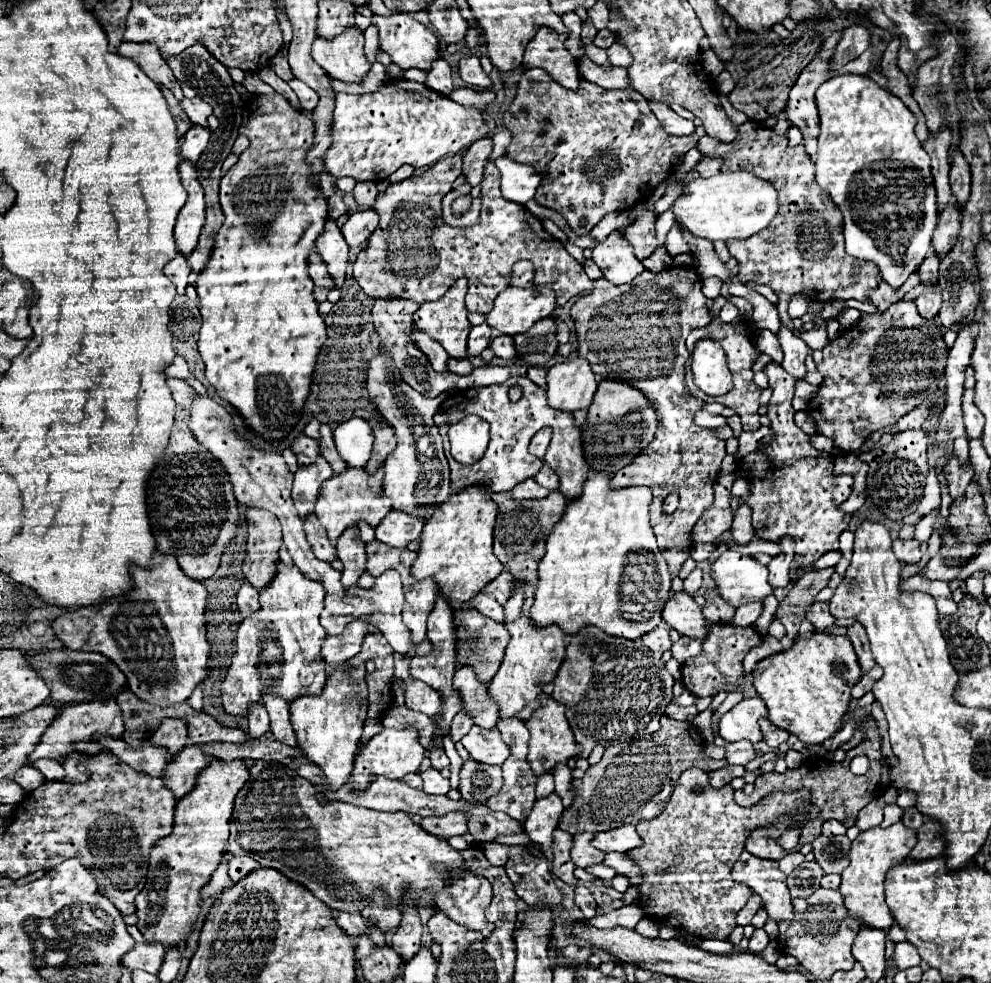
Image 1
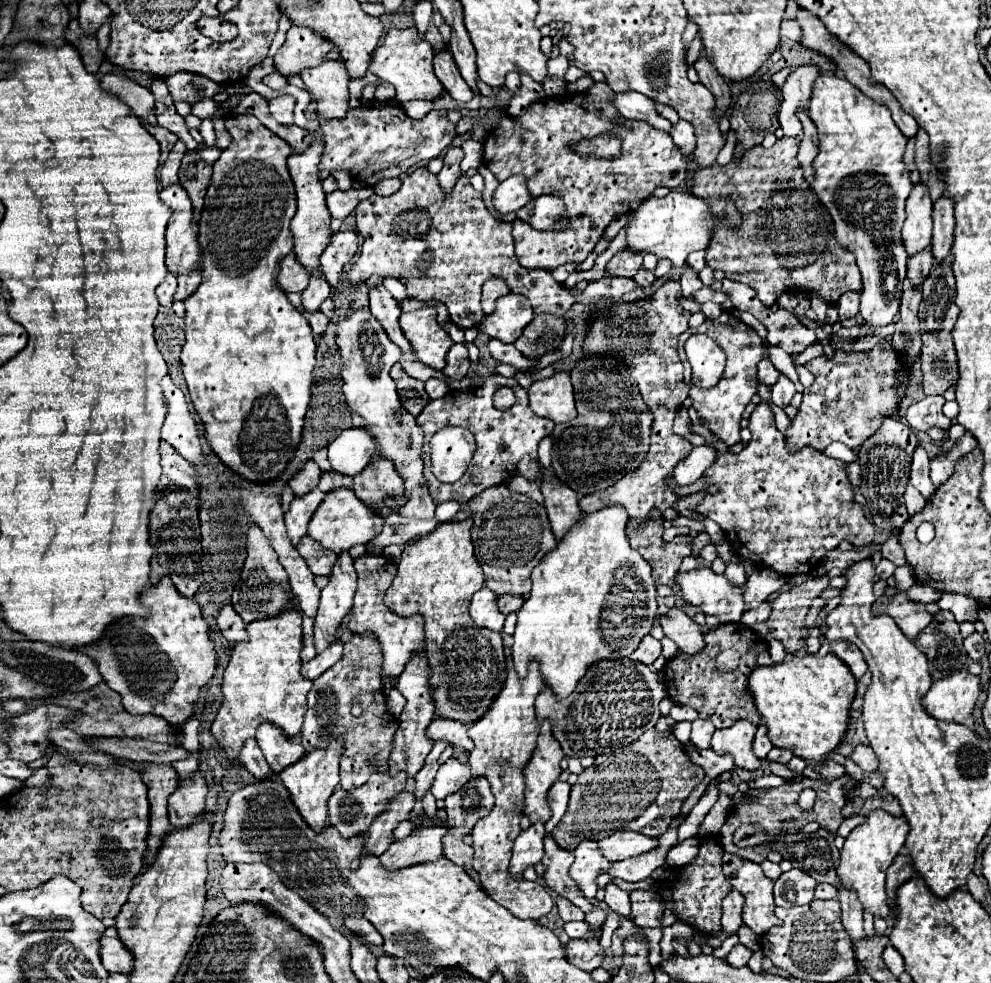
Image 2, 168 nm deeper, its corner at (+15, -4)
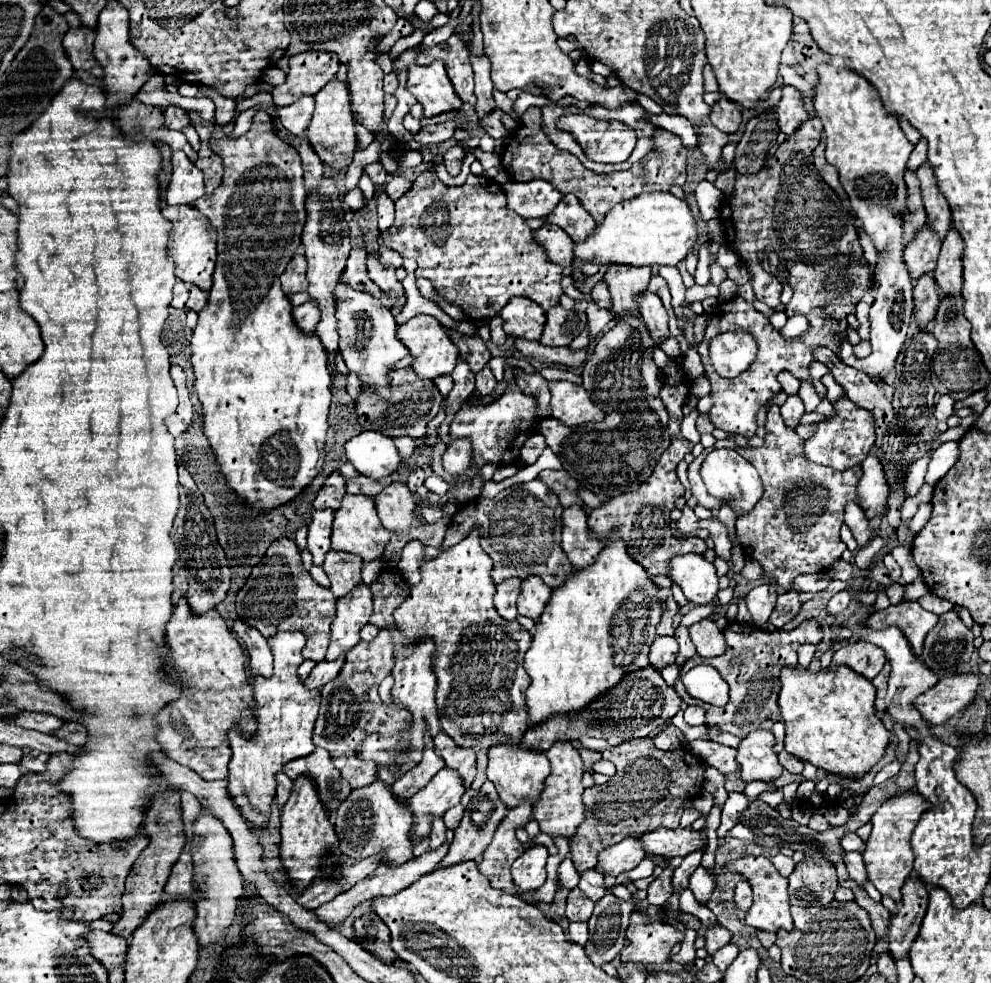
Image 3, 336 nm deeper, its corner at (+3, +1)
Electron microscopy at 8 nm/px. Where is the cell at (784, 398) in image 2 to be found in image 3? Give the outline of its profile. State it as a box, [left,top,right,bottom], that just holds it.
[780,395,804,429]

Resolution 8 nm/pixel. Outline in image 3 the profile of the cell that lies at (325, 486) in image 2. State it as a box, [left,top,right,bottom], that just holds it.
[348,475,392,497]

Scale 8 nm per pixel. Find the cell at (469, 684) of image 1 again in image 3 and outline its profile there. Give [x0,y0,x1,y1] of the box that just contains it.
[434,731,476,789]

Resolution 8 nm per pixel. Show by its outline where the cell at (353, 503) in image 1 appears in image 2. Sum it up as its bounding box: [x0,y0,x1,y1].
[308,488,384,554]

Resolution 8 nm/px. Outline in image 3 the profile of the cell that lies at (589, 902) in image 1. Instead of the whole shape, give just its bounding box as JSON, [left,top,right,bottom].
[566,887,594,921]

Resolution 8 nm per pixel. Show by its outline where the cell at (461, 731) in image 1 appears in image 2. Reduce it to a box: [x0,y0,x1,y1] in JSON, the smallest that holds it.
[410,742,448,818]

